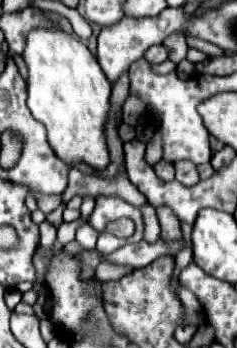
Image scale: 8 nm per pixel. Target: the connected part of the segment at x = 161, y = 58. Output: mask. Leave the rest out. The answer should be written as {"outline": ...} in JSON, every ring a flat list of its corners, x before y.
{"outline":[[157,46,157,48,149,48,145,60,149,60,151,64,161,64,169,58,169,50,165,46]]}

